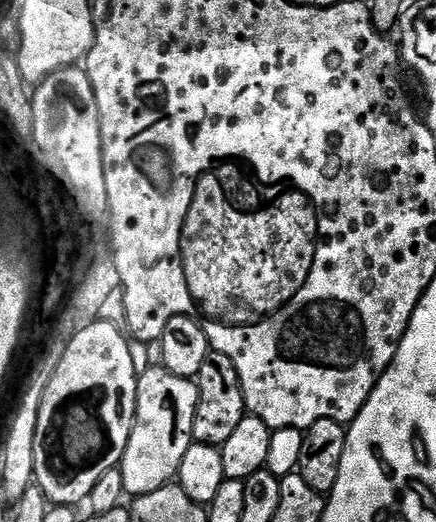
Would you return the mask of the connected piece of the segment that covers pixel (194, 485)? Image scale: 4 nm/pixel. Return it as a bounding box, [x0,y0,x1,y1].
[176,350,247,506]

